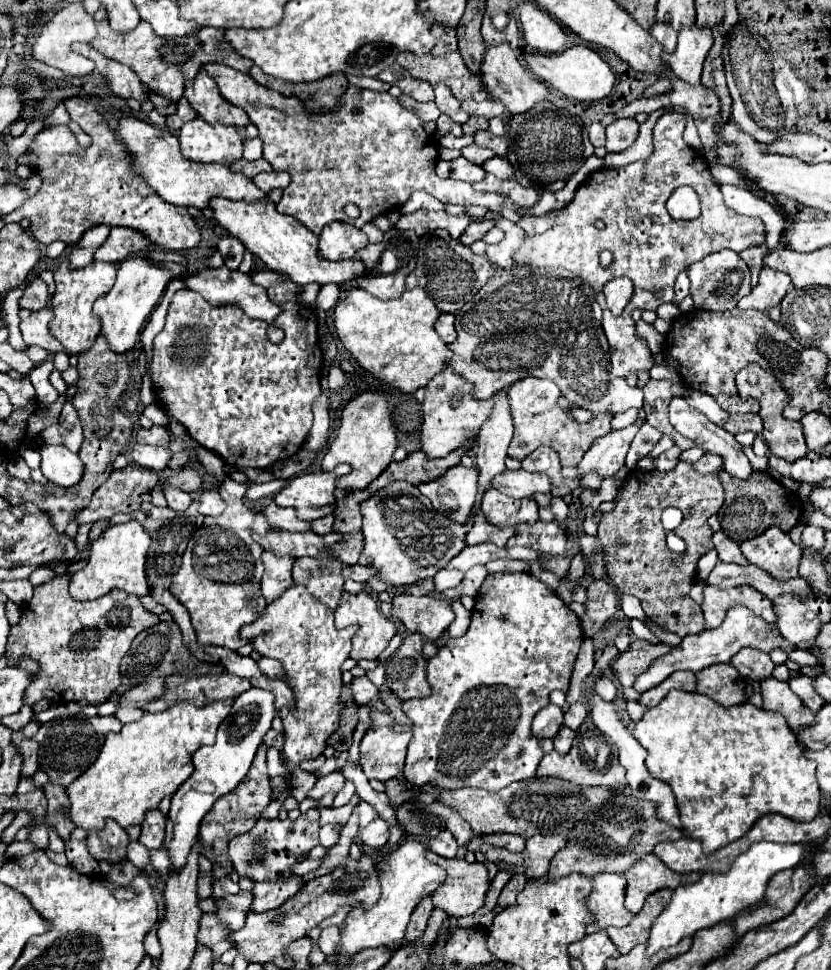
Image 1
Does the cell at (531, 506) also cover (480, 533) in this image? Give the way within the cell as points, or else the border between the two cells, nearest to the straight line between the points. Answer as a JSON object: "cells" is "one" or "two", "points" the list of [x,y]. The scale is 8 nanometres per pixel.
{"cells":"two","points":[[480,512],[482,512],[482,514],[485,516],[485,519],[490,524],[496,525],[498,528],[516,528]]}

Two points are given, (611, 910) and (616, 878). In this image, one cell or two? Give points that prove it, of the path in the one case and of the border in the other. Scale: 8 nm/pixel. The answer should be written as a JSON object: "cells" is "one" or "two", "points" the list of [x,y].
{"cells":"one","points":[[614,894]]}

